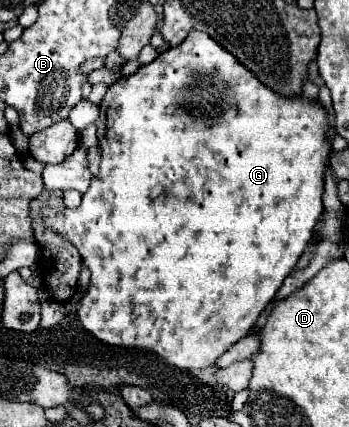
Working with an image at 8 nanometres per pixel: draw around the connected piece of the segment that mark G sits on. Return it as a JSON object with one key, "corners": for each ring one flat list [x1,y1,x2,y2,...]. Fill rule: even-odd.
{"corners":[[190,31,184,43,166,49,152,63,142,65,134,75,122,77,108,87,108,93,100,105,96,127,102,149,100,173,92,177,90,189,82,197,82,205,78,209,66,207,64,211,56,211,50,205,40,209,42,225,66,237,78,249,82,263,92,273,88,295,84,295,78,309,78,319,86,331,90,331,106,345,152,351,178,369,212,367,222,353,226,353,236,341,252,331,258,315,272,301,274,293,310,243,312,229,322,213,324,167,330,155,326,111,322,105,308,99,290,103,290,99,278,99,278,95,270,95,270,91,266,91,266,87,262,87,262,83,258,83,258,79,254,79,254,75,250,75,250,71,246,71,246,67,234,59,234,55,210,39,210,35,202,31]]}

